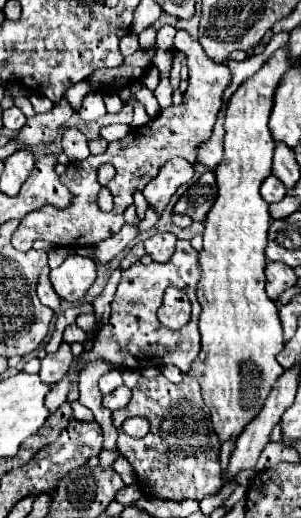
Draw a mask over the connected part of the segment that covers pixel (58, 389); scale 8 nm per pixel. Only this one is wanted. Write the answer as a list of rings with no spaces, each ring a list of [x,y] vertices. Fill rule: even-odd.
[[[63,377],[59,383],[55,383],[53,385],[53,389],[51,389],[51,393],[47,395],[47,407],[49,407],[49,411],[51,413],[55,413],[55,409],[59,409],[63,403],[65,403],[65,399],[67,399],[67,391],[69,391],[69,381],[67,381],[67,377]]]

